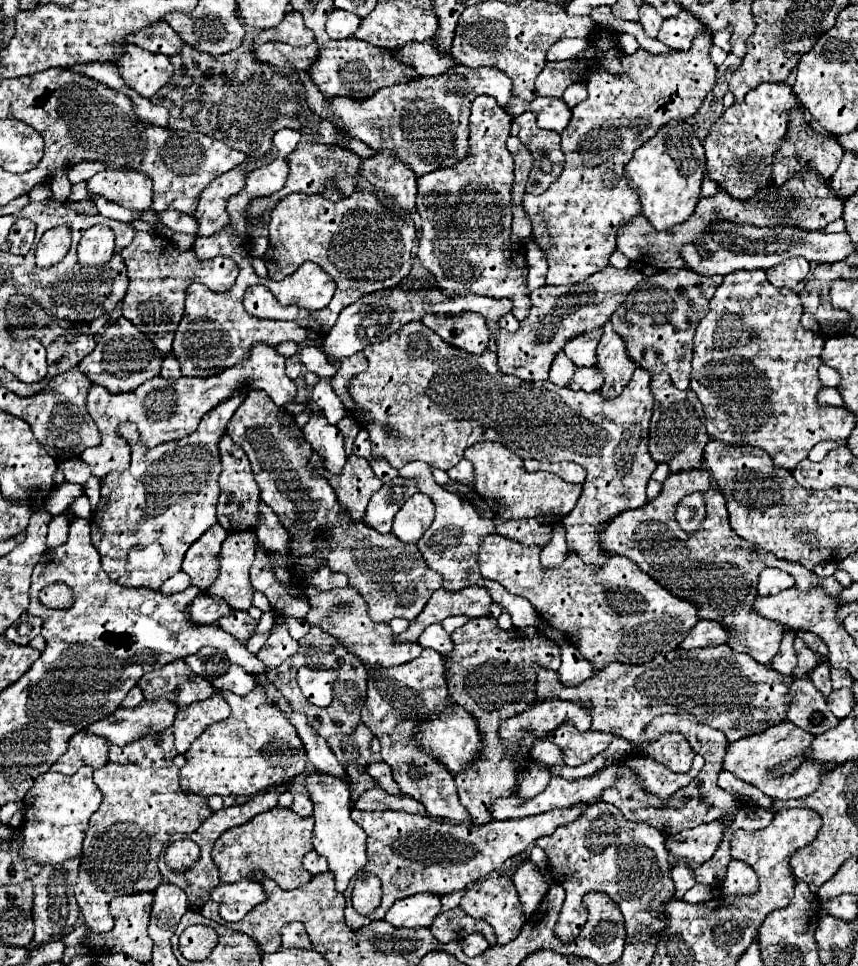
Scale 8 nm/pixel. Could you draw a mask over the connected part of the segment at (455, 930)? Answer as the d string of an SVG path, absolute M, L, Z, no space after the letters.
M458 907L440 913L434 919L434 925L430 927L430 931L434 933L434 937L440 943L460 941L460 939L468 937L470 933L482 933L486 937L486 941L490 943L490 947L496 945L496 937L494 937L494 931L490 929L490 923L474 921L474 917L466 915L464 911L458 911Z

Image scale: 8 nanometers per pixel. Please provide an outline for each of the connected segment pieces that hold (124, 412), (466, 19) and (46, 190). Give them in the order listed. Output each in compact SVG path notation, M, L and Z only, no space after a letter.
M256 343L250 349L250 357L244 361L238 361L234 367L206 377L180 377L180 381L170 381L164 377L154 377L140 385L134 393L122 393L114 397L112 393L106 393L106 389L92 385L86 397L86 409L96 423L100 431L100 445L94 449L86 449L80 457L86 461L96 477L106 477L110 471L124 471L130 467L130 445L122 441L122 437L116 435L116 427L122 421L134 421L140 427L140 439L146 447L156 447L160 443L182 439L196 431L200 419L218 407L222 401L230 399L240 389L260 389L266 391L266 395L278 405L284 407L294 401L296 397L296 383L286 377L284 373L284 357L276 351L274 345L268 343Z
M486 1L470 5L460 15L452 57L466 67L498 67L512 79L512 93L530 101L536 97L534 81L544 69L548 49L562 37L586 39L594 29L590 17L570 17L564 7L544 1L520 1L518 5L502 5L502 1Z
M40 183L36 185L30 193L28 193L30 201L46 201L52 199L52 191L50 191L50 183Z

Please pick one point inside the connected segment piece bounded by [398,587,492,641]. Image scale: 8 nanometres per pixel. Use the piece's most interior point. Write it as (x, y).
(475, 602)

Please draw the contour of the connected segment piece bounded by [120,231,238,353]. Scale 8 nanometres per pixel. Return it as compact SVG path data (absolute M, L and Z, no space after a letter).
M140 231L134 241L120 249L120 255L126 263L130 287L124 297L124 317L132 321L146 337L154 341L154 345L162 353L172 351L172 339L176 327L184 315L184 299L186 289L194 281L202 281L216 293L224 293L234 285L238 275L238 265L230 257L214 257L210 261L200 261L192 249L178 251L170 237L158 237L152 233Z

